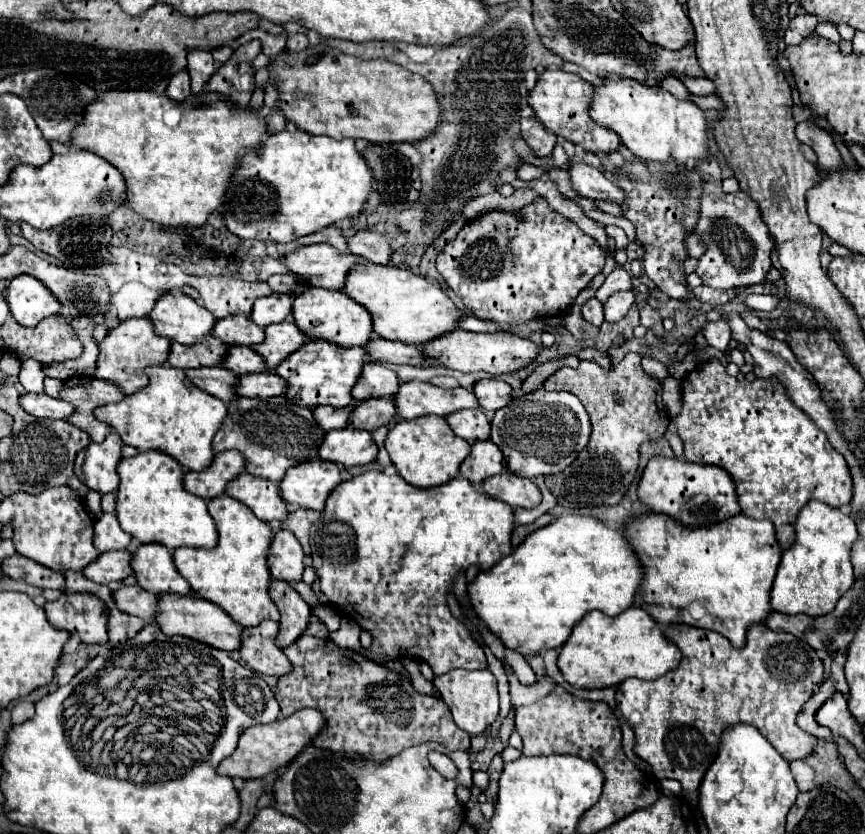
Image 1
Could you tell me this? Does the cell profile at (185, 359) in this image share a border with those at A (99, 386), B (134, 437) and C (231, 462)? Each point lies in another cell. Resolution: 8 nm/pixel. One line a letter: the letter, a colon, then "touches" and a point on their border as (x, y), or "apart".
A: apart
B: touches (175, 366)
C: apart

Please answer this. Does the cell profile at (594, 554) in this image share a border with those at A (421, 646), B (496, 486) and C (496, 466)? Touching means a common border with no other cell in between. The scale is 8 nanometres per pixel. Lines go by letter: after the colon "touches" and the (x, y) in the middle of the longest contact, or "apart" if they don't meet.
A: touches (497, 562)
B: apart
C: apart

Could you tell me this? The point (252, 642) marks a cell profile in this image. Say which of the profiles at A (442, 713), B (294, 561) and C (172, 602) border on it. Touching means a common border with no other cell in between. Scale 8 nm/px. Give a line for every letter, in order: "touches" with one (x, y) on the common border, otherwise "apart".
A: touches (289, 662)
B: apart
C: touches (240, 638)

